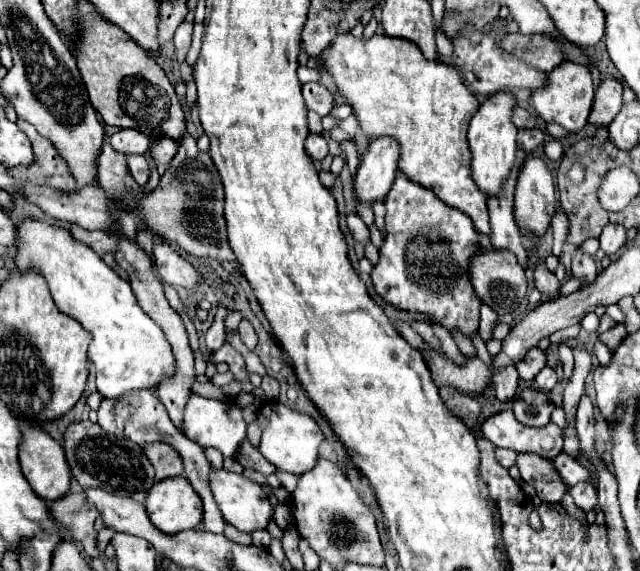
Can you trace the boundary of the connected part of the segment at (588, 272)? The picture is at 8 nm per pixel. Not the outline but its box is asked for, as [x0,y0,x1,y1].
[572,249,598,289]

